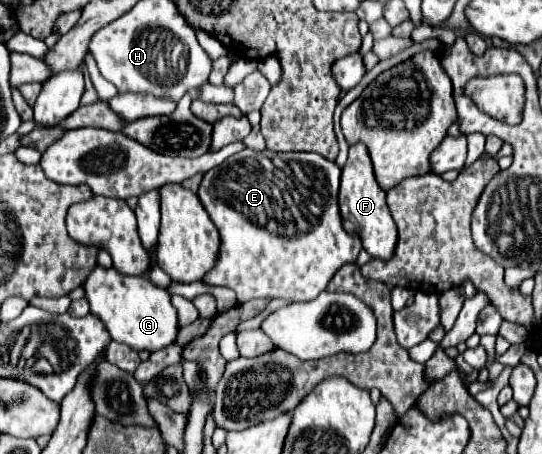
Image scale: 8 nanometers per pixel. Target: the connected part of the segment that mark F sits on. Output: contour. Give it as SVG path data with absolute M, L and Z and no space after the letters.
M352 144L348 162L342 168L342 184L340 184L340 214L344 220L344 228L348 232L358 232L364 250L374 258L388 258L396 246L396 224L386 206L386 192L376 182L372 160L368 156L368 148L364 144Z

